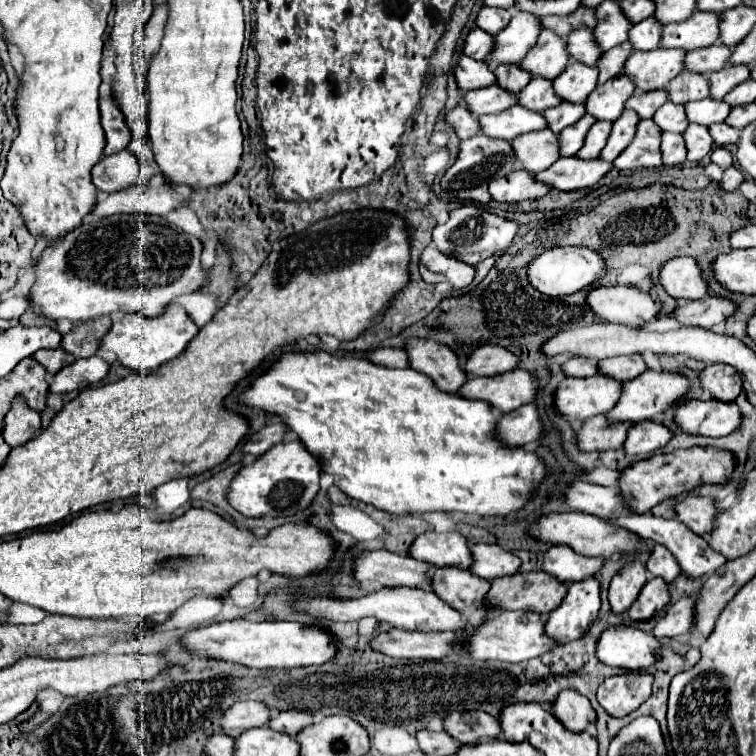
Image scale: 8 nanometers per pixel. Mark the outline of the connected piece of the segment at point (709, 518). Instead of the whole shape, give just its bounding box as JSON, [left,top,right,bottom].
[676,494,722,536]

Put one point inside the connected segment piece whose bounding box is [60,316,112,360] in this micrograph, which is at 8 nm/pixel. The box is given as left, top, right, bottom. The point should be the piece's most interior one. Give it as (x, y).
(84, 341)

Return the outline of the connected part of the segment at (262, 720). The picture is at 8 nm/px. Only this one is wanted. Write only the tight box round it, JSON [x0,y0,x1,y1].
[222,702,270,738]

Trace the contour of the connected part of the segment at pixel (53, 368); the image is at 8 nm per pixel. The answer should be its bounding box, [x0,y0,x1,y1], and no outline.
[34,348,74,374]

